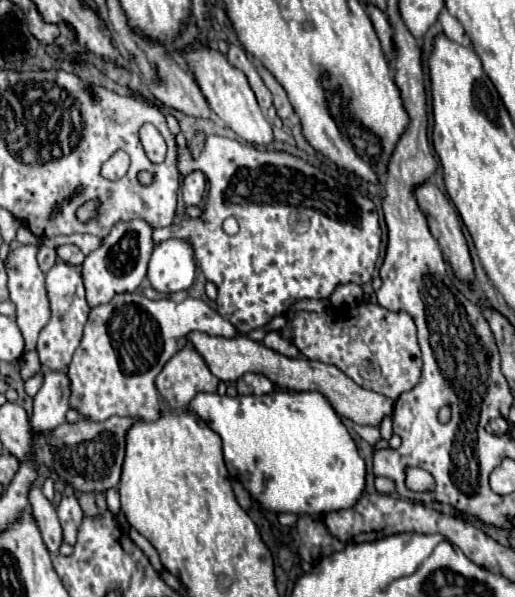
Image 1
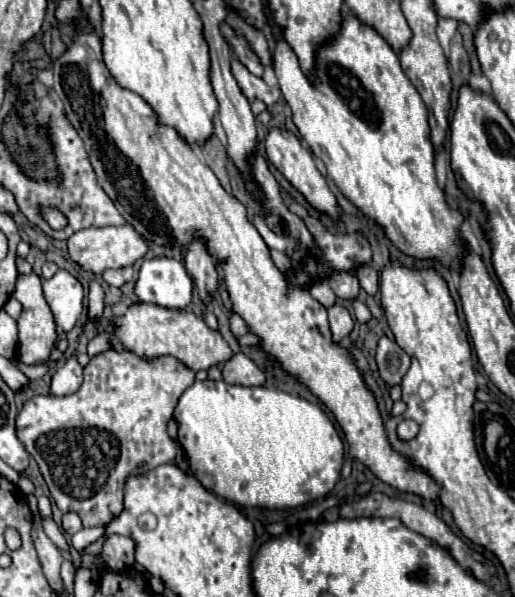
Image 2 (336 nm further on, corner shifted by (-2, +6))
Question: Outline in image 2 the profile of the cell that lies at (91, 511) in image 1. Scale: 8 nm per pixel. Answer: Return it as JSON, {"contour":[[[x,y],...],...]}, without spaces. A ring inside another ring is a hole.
{"contour":[[[110,535],[102,549],[102,557],[112,571],[124,571],[134,563],[134,541],[130,537]]]}

